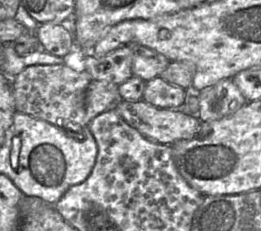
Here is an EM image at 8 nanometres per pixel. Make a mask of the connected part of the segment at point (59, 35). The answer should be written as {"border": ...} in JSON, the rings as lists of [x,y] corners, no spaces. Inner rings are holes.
{"border":[[[54,22],[40,23],[36,36],[48,53],[64,57],[74,48],[74,37],[71,32],[71,22],[67,26]]]}

